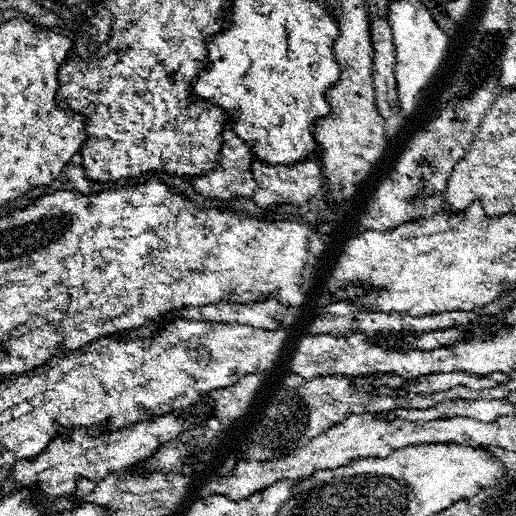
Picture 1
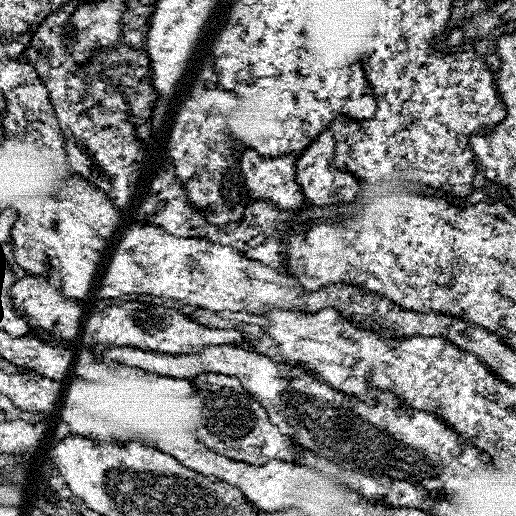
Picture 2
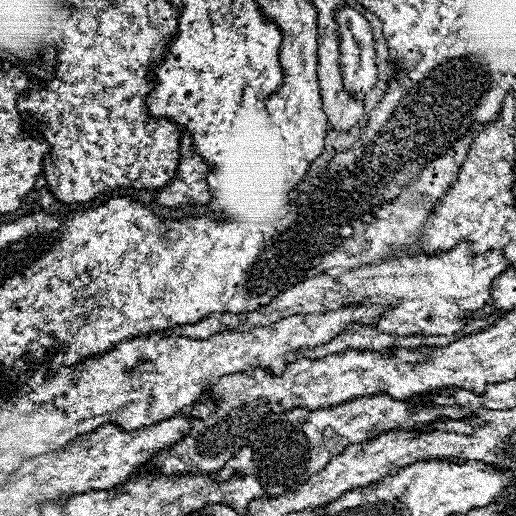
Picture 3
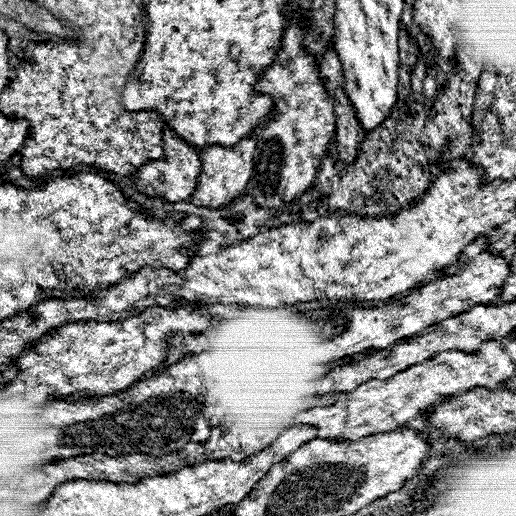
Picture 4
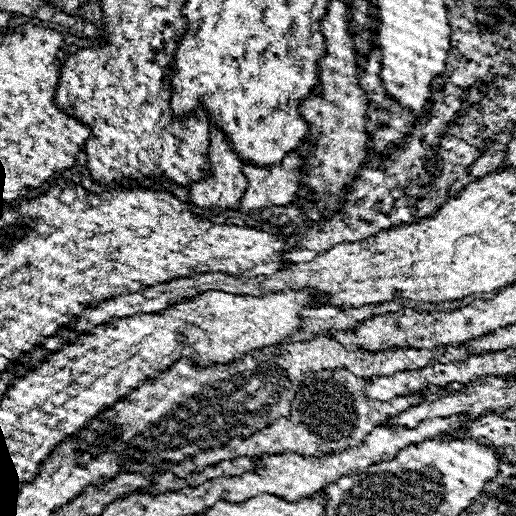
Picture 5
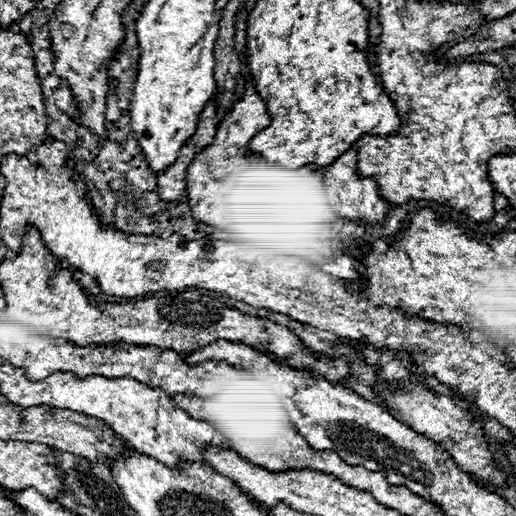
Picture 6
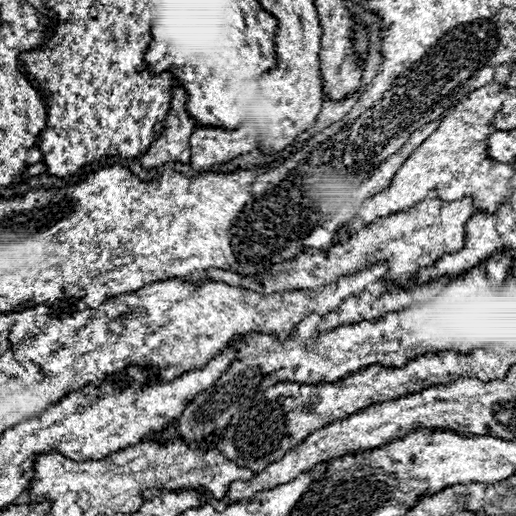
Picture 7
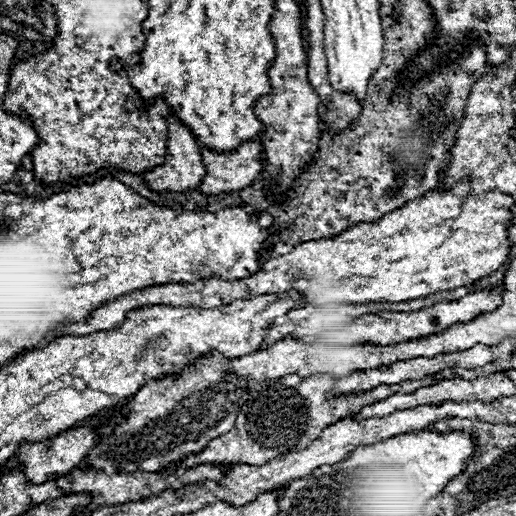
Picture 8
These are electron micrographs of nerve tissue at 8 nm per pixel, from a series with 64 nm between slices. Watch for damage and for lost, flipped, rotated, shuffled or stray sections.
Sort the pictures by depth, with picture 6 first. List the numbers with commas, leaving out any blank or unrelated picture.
6, 4, 2, 5, 8, 1, 3, 7

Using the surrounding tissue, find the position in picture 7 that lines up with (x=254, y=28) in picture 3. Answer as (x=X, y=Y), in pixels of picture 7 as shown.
(x=253, y=5)

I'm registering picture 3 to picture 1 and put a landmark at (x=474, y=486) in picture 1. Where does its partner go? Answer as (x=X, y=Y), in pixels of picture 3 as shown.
(x=464, y=500)

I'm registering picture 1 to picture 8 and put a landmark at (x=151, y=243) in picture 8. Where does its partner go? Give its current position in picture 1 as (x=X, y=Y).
(x=196, y=257)

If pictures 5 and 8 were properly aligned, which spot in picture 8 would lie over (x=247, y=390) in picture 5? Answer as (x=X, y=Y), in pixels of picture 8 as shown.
(x=198, y=410)

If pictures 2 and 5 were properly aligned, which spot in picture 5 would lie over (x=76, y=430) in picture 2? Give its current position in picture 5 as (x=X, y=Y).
(x=461, y=439)

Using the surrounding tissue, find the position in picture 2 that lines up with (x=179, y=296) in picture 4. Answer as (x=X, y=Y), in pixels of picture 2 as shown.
(x=318, y=318)

